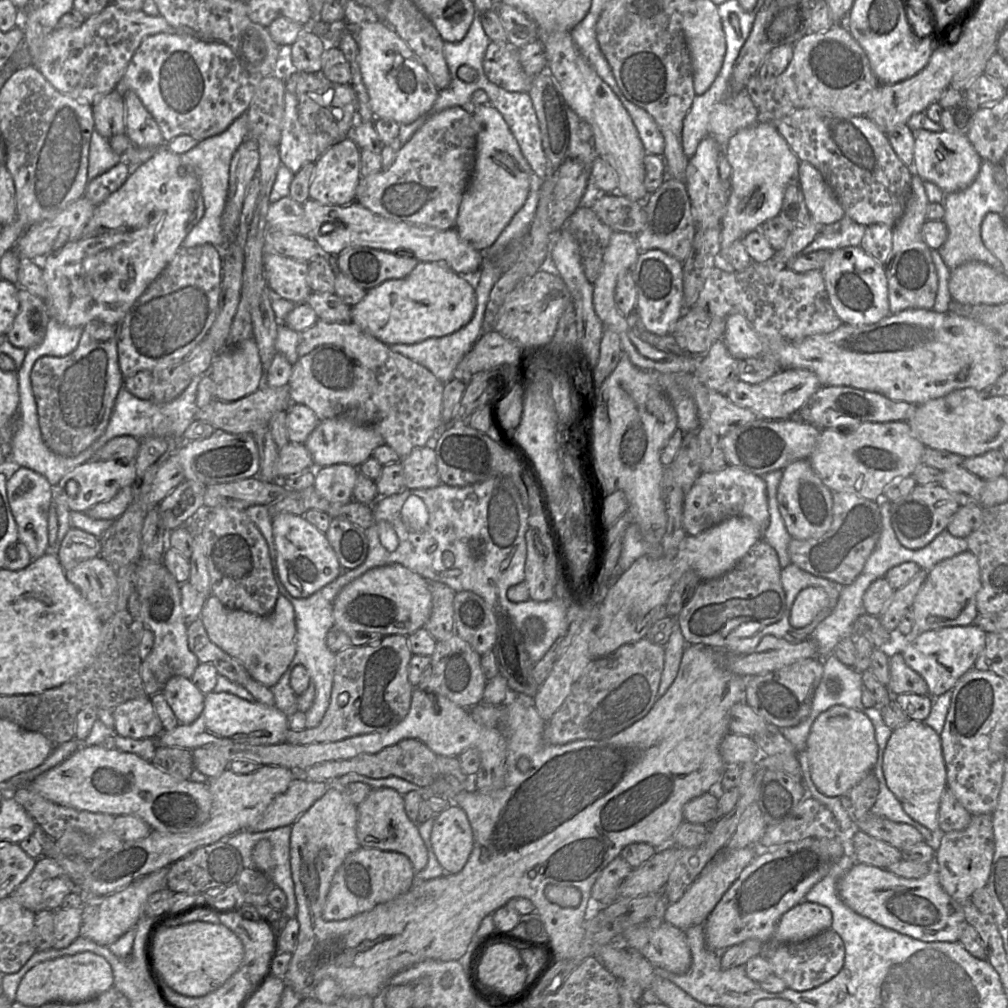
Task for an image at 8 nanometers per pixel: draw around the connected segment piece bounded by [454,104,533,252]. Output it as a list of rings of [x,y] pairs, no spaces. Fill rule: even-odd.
[[[489,104],[477,106],[472,118],[476,130],[475,166],[463,194],[454,229],[475,250],[485,252],[524,205],[533,170],[497,109]]]

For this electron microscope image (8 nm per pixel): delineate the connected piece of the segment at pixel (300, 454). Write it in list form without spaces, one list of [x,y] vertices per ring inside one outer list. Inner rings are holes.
[[[288,442],[278,449],[276,478],[283,479],[308,469],[314,469],[314,463],[310,452],[303,444]]]

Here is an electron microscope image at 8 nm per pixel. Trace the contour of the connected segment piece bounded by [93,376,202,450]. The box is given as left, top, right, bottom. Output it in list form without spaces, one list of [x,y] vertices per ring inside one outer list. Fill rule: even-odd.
[[[202,376],[192,378],[188,387],[168,403],[156,403],[153,399],[141,400],[131,395],[124,387],[119,391],[105,432],[93,443],[99,450],[109,440],[119,436],[131,436],[142,440],[148,437],[173,437],[182,441],[187,427],[195,420],[196,392]]]

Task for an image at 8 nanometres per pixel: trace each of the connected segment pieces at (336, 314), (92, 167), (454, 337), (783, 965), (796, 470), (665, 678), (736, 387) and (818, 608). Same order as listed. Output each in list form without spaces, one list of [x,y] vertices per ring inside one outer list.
[[[311,293],[305,301],[316,313],[319,321],[347,323],[351,321],[352,307],[335,294]]]
[[[94,129],[89,149],[88,182],[109,171],[121,161],[122,156],[113,151],[109,139]]]
[[[474,312],[471,320],[452,334],[443,337],[428,338],[414,344],[393,344],[389,348],[391,351],[401,354],[425,367],[440,382],[445,384],[455,377],[455,371],[459,363],[482,335],[482,323],[483,318],[480,318],[479,314],[479,317],[475,319]]]
[[[828,929],[802,942],[765,944],[764,955],[761,956],[766,955],[773,974],[786,983],[786,989],[807,991],[824,984],[840,972],[845,962],[845,945],[839,934]]]
[[[807,459],[796,460],[782,470],[777,489],[779,512],[792,538],[805,540],[822,536],[833,520],[833,492],[824,485]]]
[[[678,623],[674,627],[668,642],[664,645],[664,667],[658,688],[657,698],[662,697],[675,680],[683,652],[688,644],[684,640]]]
[[[806,369],[781,370],[762,383],[750,385],[737,381],[725,396],[737,407],[745,408],[762,420],[783,420],[797,414],[807,400],[822,387],[817,376]]]
[[[808,587],[797,595],[790,614],[790,624],[794,628],[808,625],[828,606],[829,597],[821,587]]]

